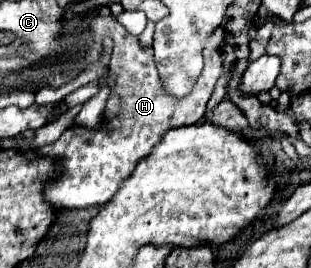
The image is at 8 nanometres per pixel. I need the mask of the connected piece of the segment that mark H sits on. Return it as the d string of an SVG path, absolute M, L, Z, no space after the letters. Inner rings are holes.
M93 16L91 28L89 28L89 34L95 40L93 48L85 56L75 60L73 70L69 74L65 74L65 76L55 74L53 78L49 78L47 86L59 88L59 86L67 84L69 80L73 80L79 74L79 70L83 70L87 64L97 62L101 58L101 50L103 50L101 42L107 32L113 34L115 48L111 54L109 74L105 78L99 78L99 82L101 82L101 86L107 86L113 76L113 92L107 98L107 106L103 112L103 118L105 118L103 128L111 128L111 132L107 132L103 128L89 130L89 128L81 128L81 126L69 126L65 130L65 134L61 134L59 140L39 148L39 152L43 156L55 158L63 166L61 176L55 180L49 180L47 188L45 188L47 202L59 210L77 210L77 208L107 204L117 194L121 182L127 176L131 176L131 170L137 166L137 162L147 158L147 154L151 154L151 150L161 142L161 138L167 130L197 124L205 116L205 108L213 94L215 82L225 74L223 54L219 54L219 46L225 44L225 30L219 28L207 38L207 44L203 50L205 68L199 74L197 82L193 84L191 92L183 98L175 98L165 90L165 86L159 78L151 48L143 50L139 46L139 40L135 36L127 36L125 28L115 18Z

